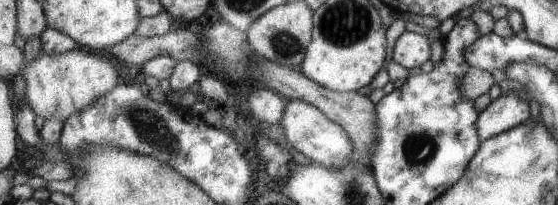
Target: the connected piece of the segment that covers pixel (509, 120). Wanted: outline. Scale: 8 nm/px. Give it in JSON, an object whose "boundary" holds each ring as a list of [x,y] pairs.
{"boundary":[[[509,91],[499,95],[480,113],[476,126],[481,141],[485,141],[526,122],[530,117],[529,102],[519,99],[517,92]]]}

